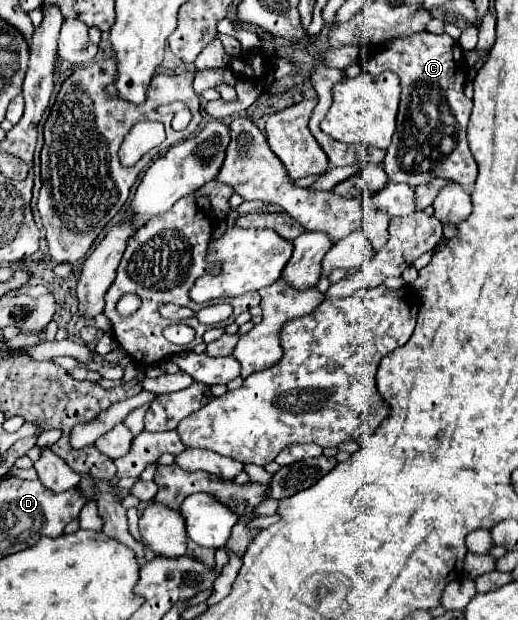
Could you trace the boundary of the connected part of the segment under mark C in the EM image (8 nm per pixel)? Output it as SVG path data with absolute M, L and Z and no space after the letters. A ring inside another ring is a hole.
M430 32L390 38L378 46L376 54L364 54L358 62L370 74L390 70L400 78L402 92L396 132L384 158L384 172L390 180L416 188L434 178L458 180L462 176L460 164L476 164L466 140L466 126L472 112L472 100L464 96L466 60L456 40L448 34L436 36Z

